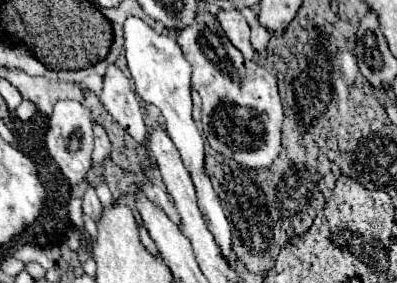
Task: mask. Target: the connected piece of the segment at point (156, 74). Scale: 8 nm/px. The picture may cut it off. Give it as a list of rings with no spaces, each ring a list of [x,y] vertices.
[[[129,17],[125,21],[125,57],[129,63],[129,71],[131,71],[131,79],[135,83],[137,95],[145,103],[153,103],[161,109],[161,113],[167,121],[165,131],[171,137],[171,141],[175,143],[175,147],[179,149],[181,161],[193,179],[199,211],[205,219],[205,225],[213,233],[215,243],[221,249],[223,259],[233,267],[235,259],[233,259],[233,251],[231,251],[231,225],[223,213],[223,207],[219,205],[219,197],[211,185],[207,171],[205,171],[203,137],[201,137],[201,133],[191,117],[191,95],[189,95],[191,93],[191,81],[189,81],[191,65],[185,61],[179,45],[175,43],[175,39],[171,35],[155,33],[149,25],[145,25],[137,17]]]

